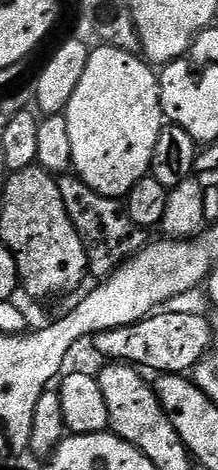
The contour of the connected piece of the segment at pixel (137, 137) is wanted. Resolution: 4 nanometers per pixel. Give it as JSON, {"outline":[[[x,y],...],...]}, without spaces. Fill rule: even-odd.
{"outline":[[[111,45],[97,46],[89,53],[86,72],[82,72],[66,111],[72,170],[94,192],[120,200],[138,180],[149,177],[154,144],[158,144],[166,119],[160,106],[157,71],[135,53]]]}

